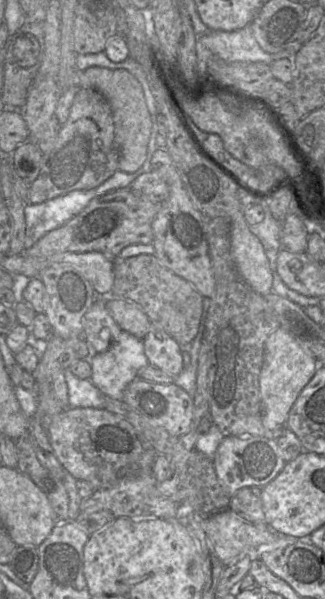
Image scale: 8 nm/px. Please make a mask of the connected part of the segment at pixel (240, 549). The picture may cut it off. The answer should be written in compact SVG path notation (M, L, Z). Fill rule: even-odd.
M229 509L202 518L201 525L209 551L224 566L234 565L244 558L249 558L251 561L259 559L265 552L283 549L299 540L296 537L279 534L267 525L253 525Z

